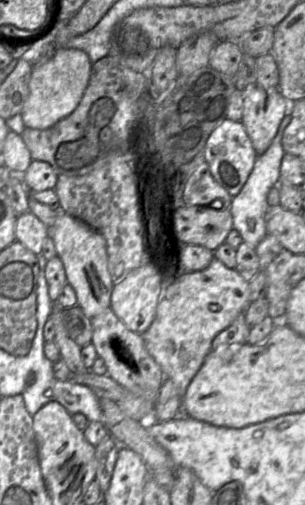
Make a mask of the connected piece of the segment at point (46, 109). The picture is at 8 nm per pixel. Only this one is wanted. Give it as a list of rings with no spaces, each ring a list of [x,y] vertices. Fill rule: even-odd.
[[[74,48],[58,49],[47,62],[33,65],[29,96],[20,112],[25,127],[48,129],[70,115],[80,103],[88,86],[92,65],[84,51]]]

